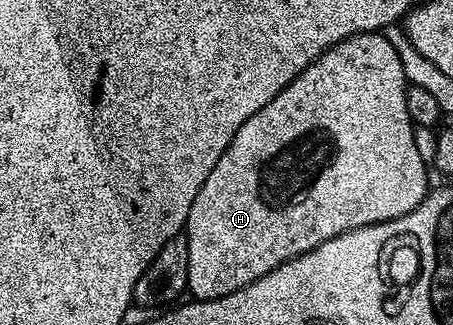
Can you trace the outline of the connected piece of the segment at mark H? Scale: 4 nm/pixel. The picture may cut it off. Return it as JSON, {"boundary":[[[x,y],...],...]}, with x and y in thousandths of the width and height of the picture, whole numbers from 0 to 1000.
{"boundary":[[[806,95],[726,145],[698,191],[680,200],[680,212],[671,212],[671,225],[662,225],[662,237],[653,237],[634,268],[618,274],[618,286],[609,286],[609,298],[600,298],[600,311],[592,311],[592,323],[583,323],[574,348],[556,348],[556,360],[547,360],[547,372],[539,372],[530,397],[521,397],[521,422],[512,422],[486,495],[477,495],[468,532],[459,532],[459,557],[450,557],[442,594],[433,594],[433,618],[424,618],[424,643],[415,643],[406,720],[415,742],[411,880],[417,905],[428,905],[422,911],[430,923],[442,923],[521,902],[521,889],[539,889],[539,877],[583,852],[583,840],[600,840],[600,828],[627,815],[627,803],[662,791],[698,766],[698,754],[751,717],[795,705],[804,692],[865,680],[874,668],[892,668],[909,655],[918,631],[927,631],[927,618],[936,618],[936,606],[945,597],[945,572],[940,575],[945,508],[927,489],[925,462],[918,458],[916,385],[901,360],[898,265],[901,252],[874,151],[843,102]]]}

